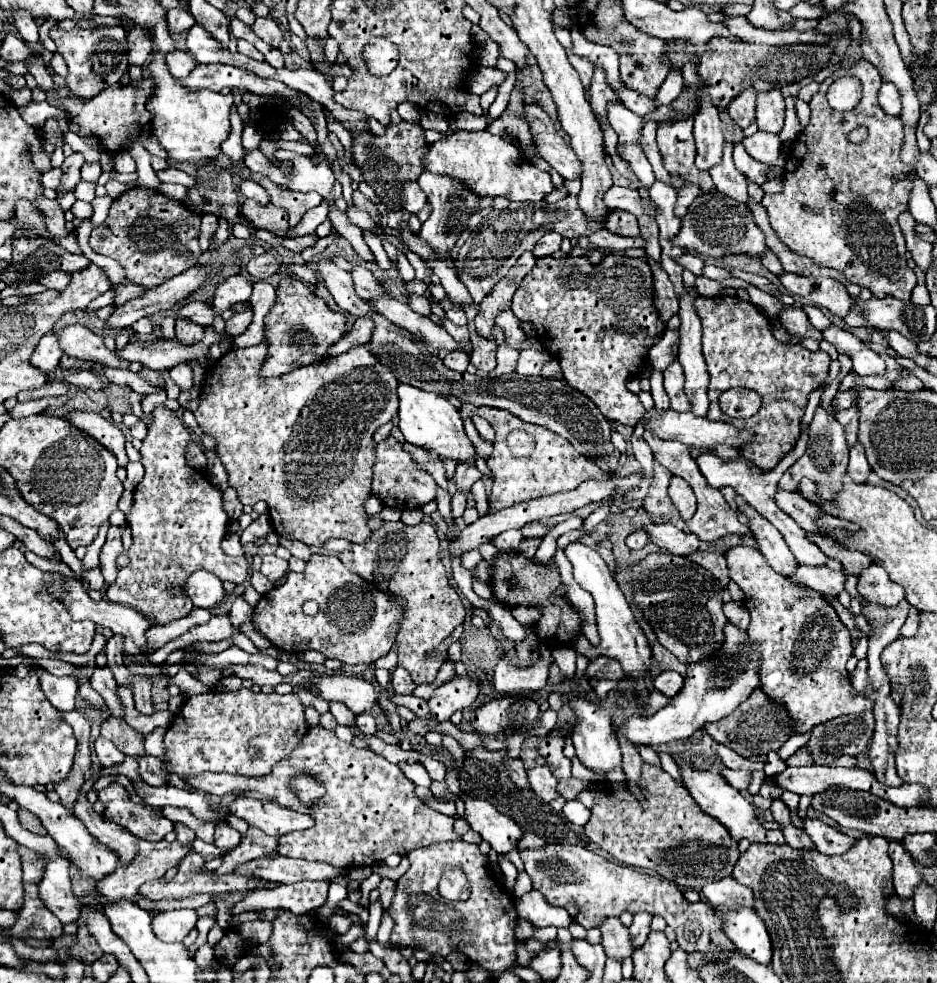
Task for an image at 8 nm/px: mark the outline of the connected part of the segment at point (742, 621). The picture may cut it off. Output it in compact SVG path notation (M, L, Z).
M733 600L724 603L723 611L730 622L740 626L743 630L747 630L750 623L750 614L743 603Z

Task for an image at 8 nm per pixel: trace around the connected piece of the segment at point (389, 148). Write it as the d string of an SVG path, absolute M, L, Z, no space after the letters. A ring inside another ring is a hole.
M400 122L400 124L390 124L384 136L364 134L360 138L354 136L352 140L354 158L358 160L356 166L360 168L364 180L374 188L376 196L382 200L382 204L388 210L404 208L404 200L402 200L404 182L416 180L422 174L422 156L428 152L428 144L422 134L424 130L420 124Z

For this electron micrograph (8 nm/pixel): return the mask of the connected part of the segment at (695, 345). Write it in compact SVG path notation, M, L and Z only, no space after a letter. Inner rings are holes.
M686 290L680 300L680 352L678 362L686 372L686 396L692 404L692 414L706 418L708 414L708 370L702 356L702 326L694 312L694 296Z

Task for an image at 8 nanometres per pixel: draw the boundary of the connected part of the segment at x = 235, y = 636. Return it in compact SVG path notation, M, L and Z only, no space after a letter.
M218 615L205 624L192 627L182 636L157 649L149 658L153 664L158 665L164 662L170 653L194 642L219 642L224 639L230 639L232 644L251 654L262 653L277 659L281 656L281 651L274 646L269 649L259 650L243 633L233 629L227 615Z

